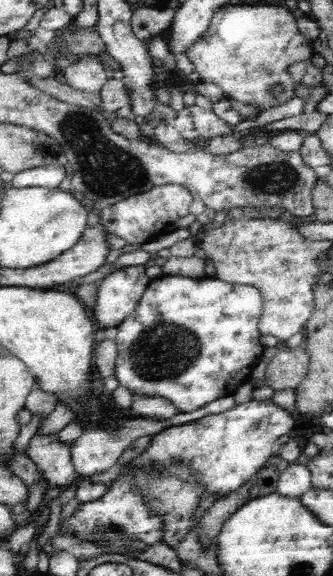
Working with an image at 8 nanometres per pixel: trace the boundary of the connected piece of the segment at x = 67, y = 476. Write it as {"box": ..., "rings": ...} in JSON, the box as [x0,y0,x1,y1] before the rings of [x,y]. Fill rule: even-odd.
{"box":[26,433,76,488],"rings":[[[36,433],[26,453],[39,467],[41,474],[48,482],[49,488],[69,488],[74,482],[76,470],[71,463],[71,451],[67,444],[58,442],[57,436],[38,436]]]}

